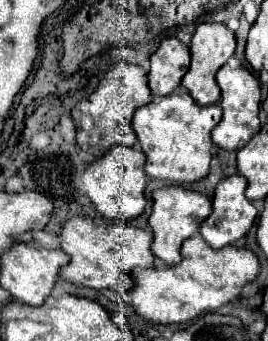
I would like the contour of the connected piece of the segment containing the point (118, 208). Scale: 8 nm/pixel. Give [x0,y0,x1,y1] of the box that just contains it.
[82,146,146,222]

